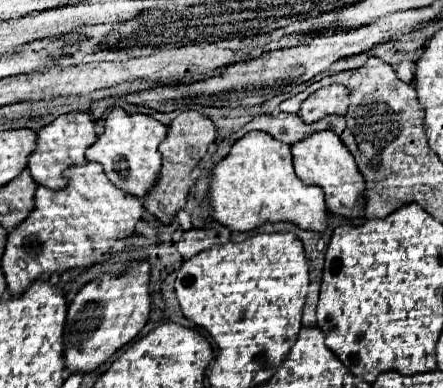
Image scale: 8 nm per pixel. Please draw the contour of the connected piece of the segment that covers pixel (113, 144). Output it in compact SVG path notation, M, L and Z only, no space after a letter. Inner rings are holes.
M121 107L111 109L109 115L103 119L103 123L105 123L103 125L105 131L85 151L87 161L101 163L105 169L105 175L109 177L109 181L115 187L119 187L135 197L147 195L147 191L151 189L151 185L155 183L155 179L159 175L161 153L159 153L157 145L161 143L163 135L167 133L167 127L163 123L159 123L157 119L153 119L151 115L125 113L125 109L121 109Z

